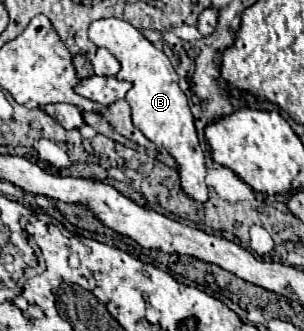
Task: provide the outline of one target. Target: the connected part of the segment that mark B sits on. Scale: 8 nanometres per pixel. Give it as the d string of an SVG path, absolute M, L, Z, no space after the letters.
M104 18L90 24L88 32L90 40L96 46L106 48L118 62L120 72L116 74L118 80L132 82L132 88L126 94L126 102L132 108L132 122L134 126L156 146L162 146L178 164L180 186L186 196L196 202L208 200L208 188L204 182L206 166L204 166L204 152L198 142L198 134L194 128L194 118L188 108L186 94L178 86L178 74L172 68L168 56L154 48L140 30L136 30L126 20L118 18Z

